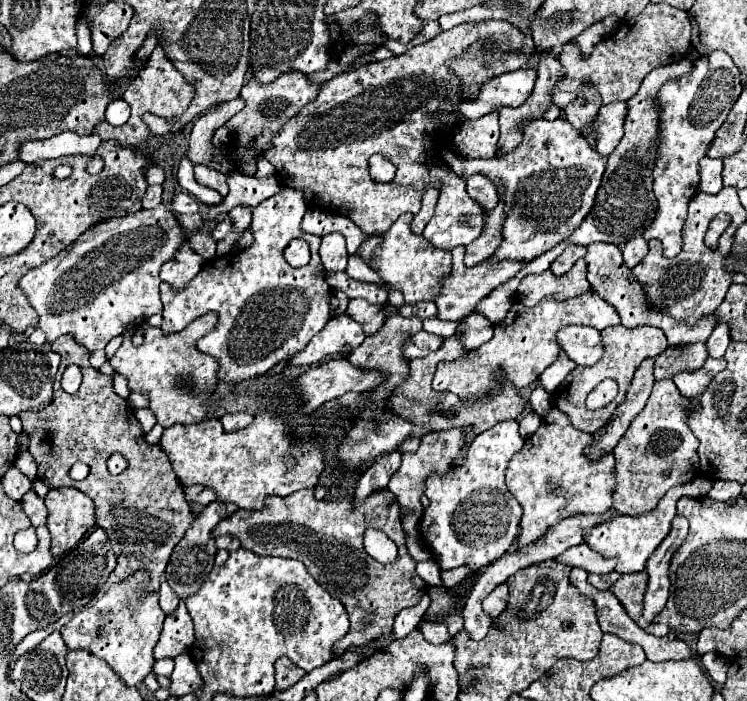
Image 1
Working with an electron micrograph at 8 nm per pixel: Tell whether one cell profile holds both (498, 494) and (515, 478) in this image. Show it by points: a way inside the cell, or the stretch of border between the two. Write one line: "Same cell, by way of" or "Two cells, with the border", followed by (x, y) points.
Two cells, with the border (516, 545), (523, 509), (518, 500), (508, 491), (505, 482), (505, 472), (510, 459), (524, 446), (525, 440)

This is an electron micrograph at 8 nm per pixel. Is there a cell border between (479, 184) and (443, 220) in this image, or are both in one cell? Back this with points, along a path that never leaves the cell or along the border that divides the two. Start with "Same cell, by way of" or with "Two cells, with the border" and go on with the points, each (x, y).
Two cells, with the border (465, 179), (466, 191), (468, 192), (468, 195), (476, 203), (479, 203), (480, 207), (483, 207), (483, 210), (487, 214)

